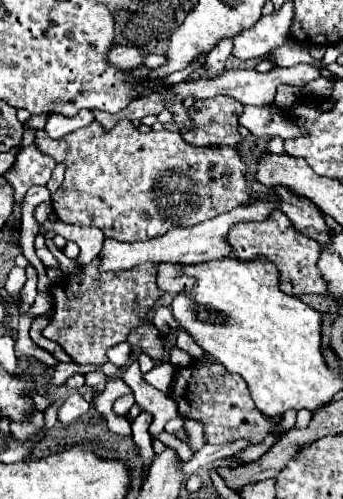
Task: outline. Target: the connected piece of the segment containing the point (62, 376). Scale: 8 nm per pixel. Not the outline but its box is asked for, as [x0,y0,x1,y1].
[52,362,96,386]

